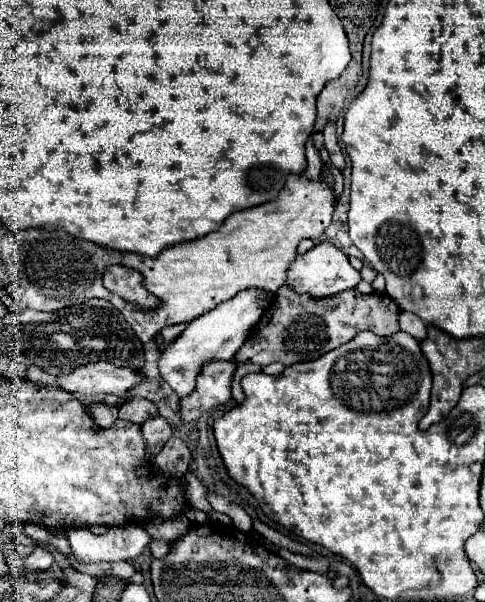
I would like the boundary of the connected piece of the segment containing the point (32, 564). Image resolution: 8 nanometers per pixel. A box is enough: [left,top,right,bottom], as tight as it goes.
[24,545,54,571]

